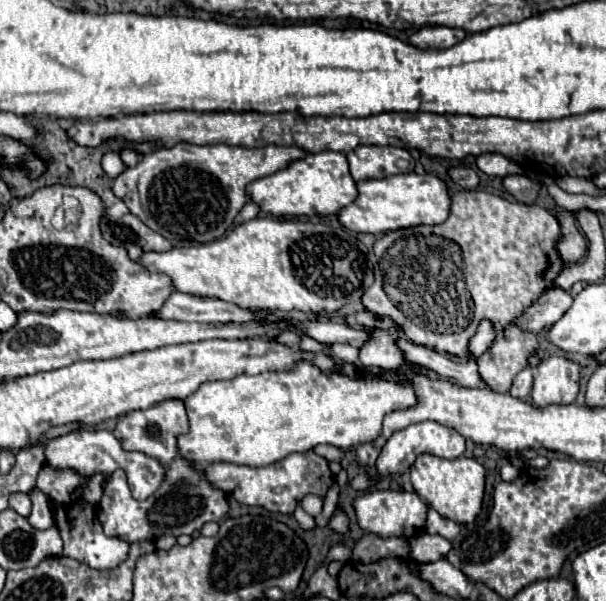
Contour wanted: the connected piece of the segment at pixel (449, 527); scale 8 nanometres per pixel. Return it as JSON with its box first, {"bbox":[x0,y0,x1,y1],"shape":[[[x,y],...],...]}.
{"bbox":[426,509,460,539],"shape":[[[428,509],[426,533],[438,533],[444,539],[454,539],[460,533],[460,525],[456,521],[450,521],[450,519],[438,515],[434,509]]]}

